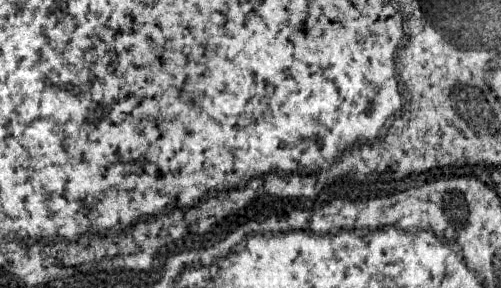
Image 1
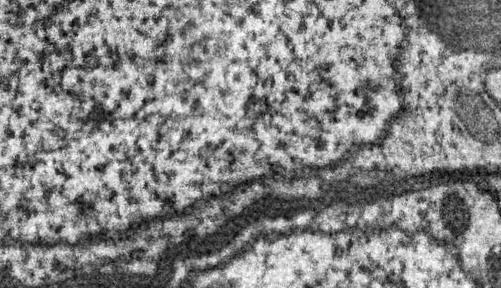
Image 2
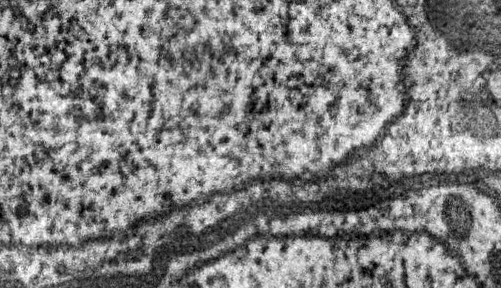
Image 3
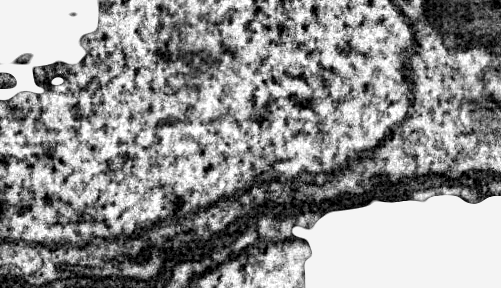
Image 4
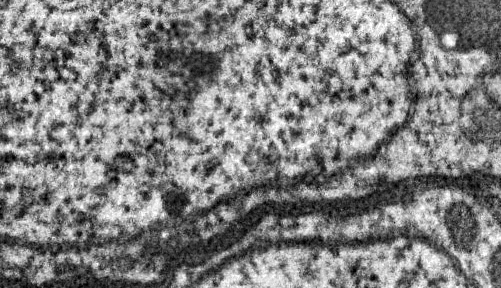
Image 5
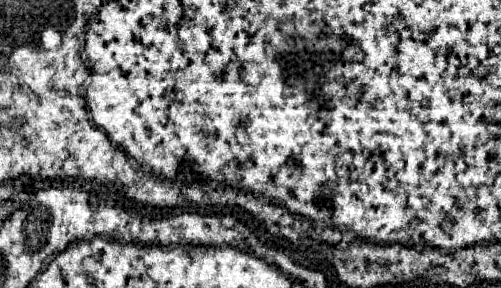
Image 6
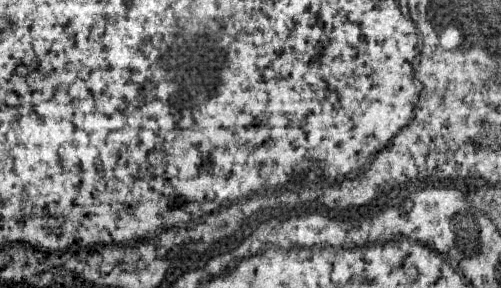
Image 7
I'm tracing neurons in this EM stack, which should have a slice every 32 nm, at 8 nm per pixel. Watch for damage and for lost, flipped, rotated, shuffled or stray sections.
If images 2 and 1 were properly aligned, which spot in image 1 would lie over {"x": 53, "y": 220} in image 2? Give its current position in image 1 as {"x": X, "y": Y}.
{"x": 55, "y": 221}

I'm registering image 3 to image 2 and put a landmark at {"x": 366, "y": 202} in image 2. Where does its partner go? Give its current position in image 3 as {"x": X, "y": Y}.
{"x": 364, "y": 204}

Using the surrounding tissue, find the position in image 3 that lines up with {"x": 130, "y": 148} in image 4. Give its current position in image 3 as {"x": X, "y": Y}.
{"x": 128, "y": 148}

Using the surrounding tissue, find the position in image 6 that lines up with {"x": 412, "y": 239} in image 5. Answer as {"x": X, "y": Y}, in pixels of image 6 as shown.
{"x": 88, "y": 239}

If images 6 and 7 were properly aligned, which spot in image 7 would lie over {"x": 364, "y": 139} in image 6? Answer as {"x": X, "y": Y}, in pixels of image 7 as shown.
{"x": 136, "y": 139}

